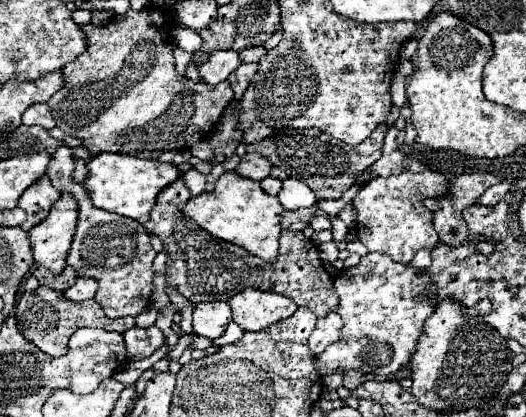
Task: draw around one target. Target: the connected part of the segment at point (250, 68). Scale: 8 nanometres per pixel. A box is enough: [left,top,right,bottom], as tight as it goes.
[228,63,256,99]

